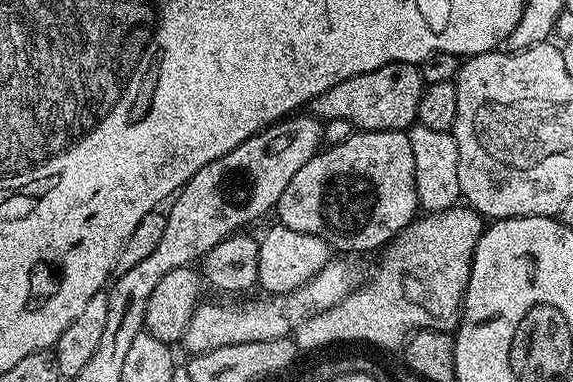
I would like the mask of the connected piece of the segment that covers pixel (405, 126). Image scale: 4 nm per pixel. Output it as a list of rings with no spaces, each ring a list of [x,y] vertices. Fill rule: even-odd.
[[[391,62],[382,68],[374,68],[374,72],[350,76],[350,80],[342,80],[342,84],[326,88],[326,92],[322,92],[322,96],[318,96],[310,104],[310,110],[321,120],[341,118],[357,131],[407,131],[416,122],[418,102],[422,100],[425,85],[417,63]]]

